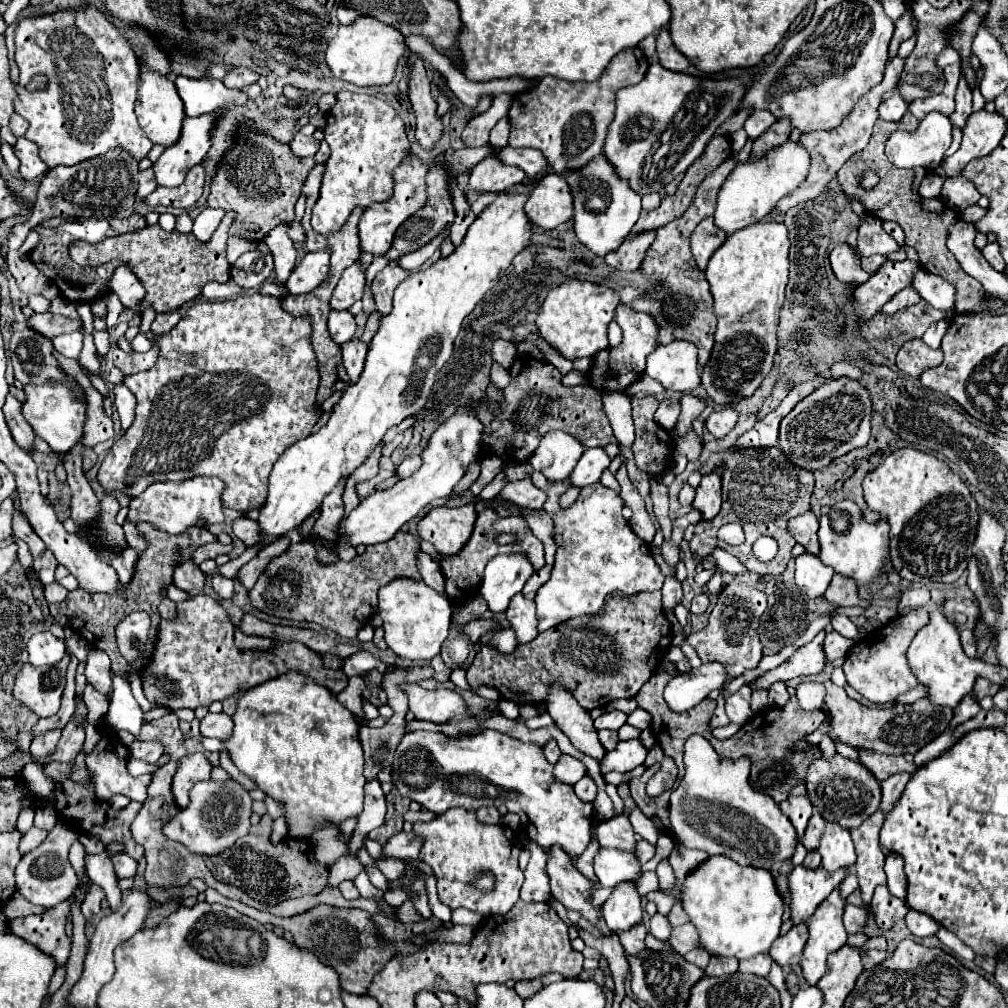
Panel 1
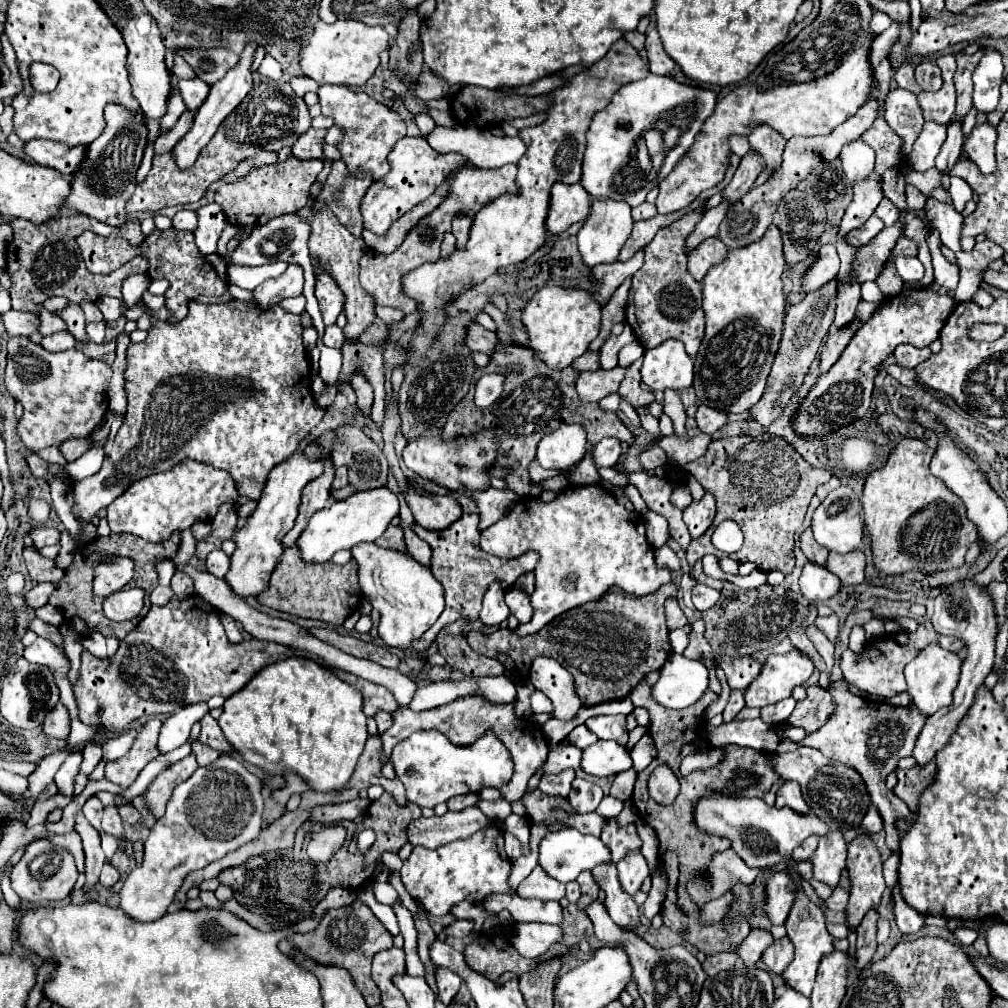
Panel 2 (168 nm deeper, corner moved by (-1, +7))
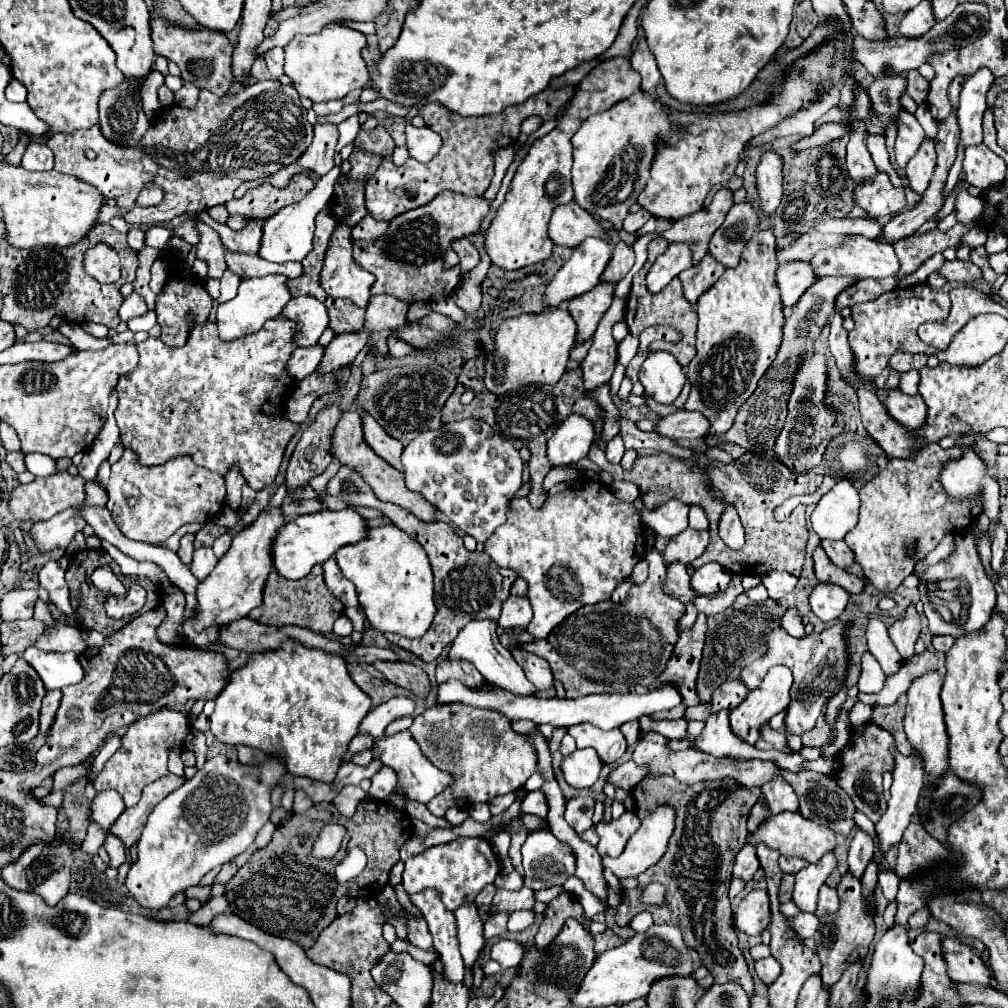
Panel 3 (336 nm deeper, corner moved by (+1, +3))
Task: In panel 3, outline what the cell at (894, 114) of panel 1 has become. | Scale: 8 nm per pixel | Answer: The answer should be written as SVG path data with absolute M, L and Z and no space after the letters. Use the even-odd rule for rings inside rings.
M901 109L897 115L897 141L895 141L895 161L905 173L907 161L917 153L919 145L925 139L925 131L919 125L917 117L907 109Z

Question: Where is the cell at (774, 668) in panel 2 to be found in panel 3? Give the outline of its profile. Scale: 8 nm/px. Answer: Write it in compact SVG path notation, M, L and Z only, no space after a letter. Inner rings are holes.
M785 665L769 669L763 683L749 691L745 701L731 711L731 729L743 741L755 743L759 739L759 729L773 715L783 711L789 705L793 687L793 673Z

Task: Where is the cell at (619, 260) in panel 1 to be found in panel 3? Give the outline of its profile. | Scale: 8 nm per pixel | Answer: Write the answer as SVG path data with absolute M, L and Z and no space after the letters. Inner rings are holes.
M599 283L589 293L583 293L581 297L569 301L569 313L577 321L577 343L583 343L585 339L593 337L599 319L603 317L603 313L609 309L613 301L613 291L615 285Z

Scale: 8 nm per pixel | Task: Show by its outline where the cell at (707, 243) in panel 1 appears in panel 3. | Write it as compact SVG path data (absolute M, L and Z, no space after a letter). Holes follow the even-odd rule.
M707 253L703 257L703 261L699 261L697 265L693 265L691 269L687 269L685 273L679 275L679 279L683 283L685 297L691 303L697 303L701 293L705 293L721 277L723 271L725 271L725 265L721 267L721 263L717 263L717 259Z

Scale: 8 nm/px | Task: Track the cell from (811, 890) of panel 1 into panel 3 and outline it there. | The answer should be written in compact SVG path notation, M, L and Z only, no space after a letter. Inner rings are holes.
M755 889L743 897L733 913L733 925L747 935L761 935L771 923L771 907L767 889Z

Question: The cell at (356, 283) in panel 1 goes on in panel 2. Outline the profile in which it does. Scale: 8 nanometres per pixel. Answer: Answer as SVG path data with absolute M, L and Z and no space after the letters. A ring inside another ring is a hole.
M319 273L315 277L315 297L319 301L319 309L323 313L323 323L325 327L335 323L337 315L343 311L345 295L339 287L335 287L335 281L327 273Z

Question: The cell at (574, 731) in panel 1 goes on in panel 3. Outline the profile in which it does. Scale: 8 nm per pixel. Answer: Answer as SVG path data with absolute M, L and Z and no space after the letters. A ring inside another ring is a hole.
M511 649L511 653L513 653L515 661L523 667L527 679L529 679L539 691L543 691L543 689L553 689L553 687L555 687L555 685L553 685L553 681L555 681L555 679L553 679L553 671L551 671L551 667L549 667L549 663L547 663L545 659L537 657L537 655L533 655L533 653L527 653L527 651L523 651L523 649Z

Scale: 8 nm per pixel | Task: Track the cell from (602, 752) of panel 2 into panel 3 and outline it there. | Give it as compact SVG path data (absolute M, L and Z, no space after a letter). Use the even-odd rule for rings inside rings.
M577 749L561 763L565 781L573 787L591 787L601 775L601 759L593 749Z

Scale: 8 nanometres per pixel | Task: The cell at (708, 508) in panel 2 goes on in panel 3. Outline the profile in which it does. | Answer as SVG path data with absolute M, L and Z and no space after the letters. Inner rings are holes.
M687 527L679 535L671 537L669 545L665 547L665 559L669 563L673 561L683 561L689 565L695 557L699 557L709 543L709 531L697 531Z

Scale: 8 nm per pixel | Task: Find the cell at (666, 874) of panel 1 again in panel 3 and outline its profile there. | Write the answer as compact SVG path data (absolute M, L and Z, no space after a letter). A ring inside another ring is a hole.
M643 911L643 913L639 913L637 917L633 917L633 921L631 921L629 925L631 925L631 929L635 929L637 933L639 933L639 931L645 931L647 927L653 925L653 915L651 915L649 911Z

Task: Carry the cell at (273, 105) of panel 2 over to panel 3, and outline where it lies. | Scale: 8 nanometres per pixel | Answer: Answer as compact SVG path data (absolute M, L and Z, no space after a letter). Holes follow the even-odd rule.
M265 79L247 85L233 99L217 99L217 95L203 89L195 109L183 109L179 105L163 109L151 119L149 131L135 149L121 149L109 143L101 135L99 125L77 131L73 135L57 133L47 141L47 147L55 153L55 169L59 173L67 173L85 181L87 185L95 185L95 189L99 189L105 199L113 197L117 199L119 207L129 209L129 213L123 217L127 223L155 225L183 213L203 211L229 201L233 197L233 191L241 183L259 179L265 173L277 173L281 167L295 163L297 157L311 145L311 139L313 125L307 121L307 111L301 107L299 93L293 87L281 85L275 79ZM85 149L93 149L97 157L93 161L87 159ZM147 183L157 183L163 189L163 201L153 207L137 207L137 197Z

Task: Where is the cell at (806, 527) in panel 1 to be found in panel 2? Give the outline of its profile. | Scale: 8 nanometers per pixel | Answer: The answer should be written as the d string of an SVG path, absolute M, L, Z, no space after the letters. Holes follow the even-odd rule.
M807 529L803 535L801 535L801 551L805 553L805 557L817 565L823 565L827 563L827 549L823 549L823 545L819 545L815 539L813 539L813 533L811 529Z

